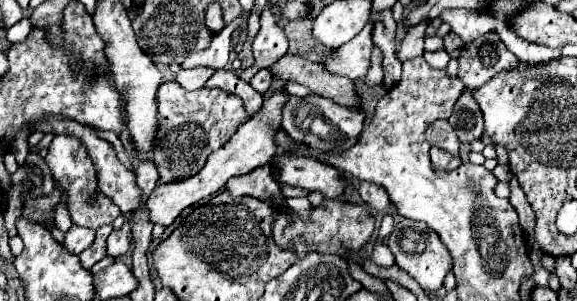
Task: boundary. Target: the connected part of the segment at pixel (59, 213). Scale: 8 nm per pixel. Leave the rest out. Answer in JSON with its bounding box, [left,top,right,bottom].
[55,194,73,232]

